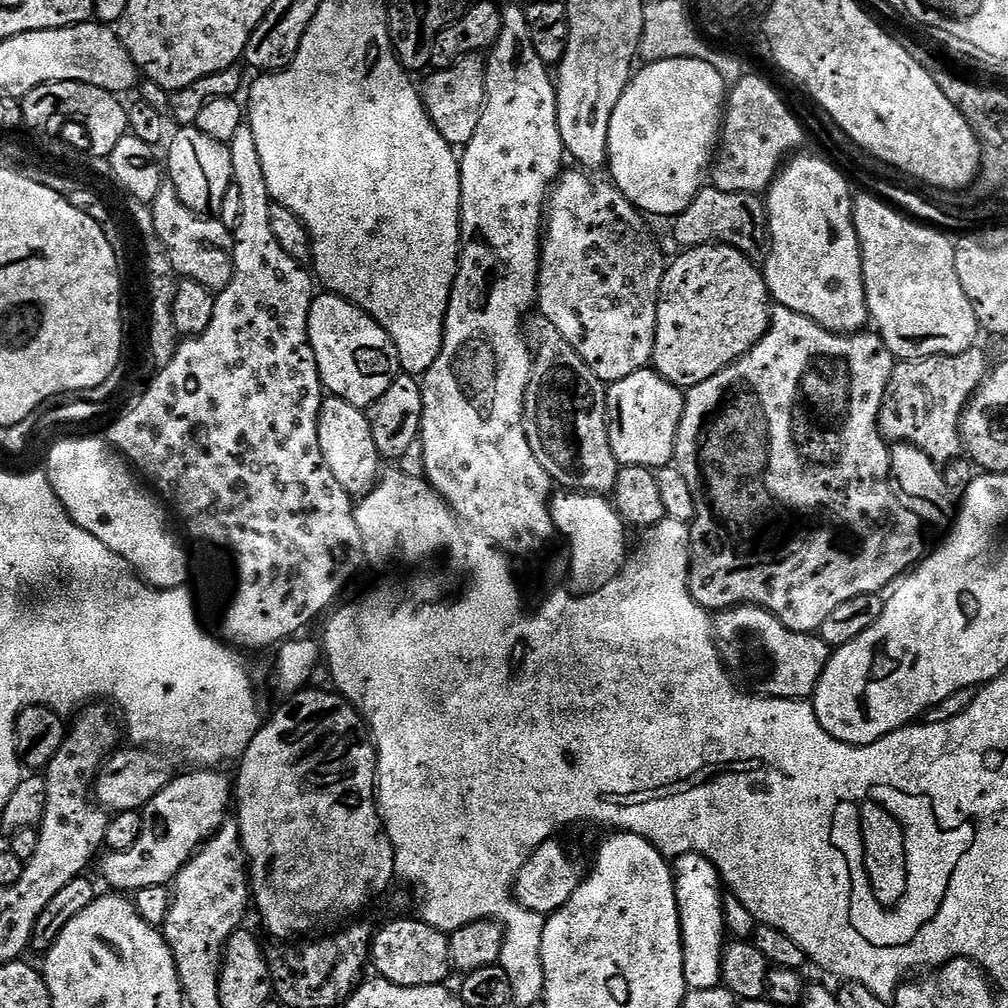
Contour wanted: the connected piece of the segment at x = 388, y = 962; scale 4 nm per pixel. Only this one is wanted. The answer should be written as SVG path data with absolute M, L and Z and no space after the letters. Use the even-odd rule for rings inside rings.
M422 918L416 920L392 920L384 929L377 931L372 937L371 967L376 967L375 975L382 980L389 980L394 986L434 986L444 984L448 975L453 975L454 969L450 962L449 933L440 932L430 926Z

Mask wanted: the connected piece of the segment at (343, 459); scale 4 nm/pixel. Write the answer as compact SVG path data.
M325 395L318 418L318 442L322 446L322 458L326 458L330 474L342 482L342 490L354 498L371 492L382 475L382 457L378 446L374 446L374 434L365 409L350 406L350 402L337 396Z

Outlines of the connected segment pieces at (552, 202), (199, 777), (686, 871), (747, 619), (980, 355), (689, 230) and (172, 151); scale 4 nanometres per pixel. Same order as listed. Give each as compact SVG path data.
M565 171L561 175L558 183L553 187L546 205L546 227L542 233L542 243L540 245L540 285L536 291L538 312L540 308L541 314L548 319L545 321L551 328L558 330L558 334L562 334L562 338L566 338L566 342L570 342L570 346L574 346L574 350L580 355L582 362L586 362L586 366L590 366L590 370L594 370L594 374L600 380L611 382L622 378L630 378L630 374L649 367L652 362L656 323L658 322L658 302L660 301L660 291L664 281L666 259L664 260L664 252L660 249L660 244L656 241L651 226L648 225L650 223L649 217L641 212L639 208L635 208L616 188L611 179L595 180L592 177L595 175L589 174L587 171L575 171Z
M188 770L185 776L173 775L166 787L142 809L142 830L138 834L138 842L125 852L105 851L99 857L100 876L109 884L109 889L120 894L134 894L138 890L146 890L146 886L168 886L176 876L192 861L196 851L209 840L226 822L230 805L234 800L234 784L227 780L220 770Z
M682 854L671 861L672 877L680 907L680 932L684 942L684 973L689 989L710 990L721 987L722 958L726 947L724 900L726 889L720 872L702 854Z
M755 604L717 611L714 631L725 668L745 689L758 696L769 696L772 700L808 700L828 665L830 649L819 635L792 632L777 616Z
M973 346L962 354L901 360L892 372L880 411L880 435L888 442L911 442L934 463L945 466L965 451L961 421L968 404L988 378L988 356Z
M714 186L701 188L699 194L682 210L679 216L671 221L672 236L681 245L681 249L697 248L707 244L725 244L736 248L743 256L749 256L754 262L760 262L770 251L770 237L768 235L768 210L765 201L759 195L751 192L727 192L718 190Z
M180 126L167 145L166 174L175 189L178 198L190 210L201 214L218 214L222 202L226 202L226 190L232 185L232 167L230 150L227 144L214 142L207 134L202 134L195 126Z

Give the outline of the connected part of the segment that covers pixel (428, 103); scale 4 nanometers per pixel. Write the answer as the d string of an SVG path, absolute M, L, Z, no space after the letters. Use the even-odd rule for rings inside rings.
M465 58L452 65L433 71L432 77L420 88L420 96L424 100L424 109L434 122L438 134L446 138L453 146L463 146L474 138L474 130L478 130L480 115L484 109L484 70L486 64L480 58Z

